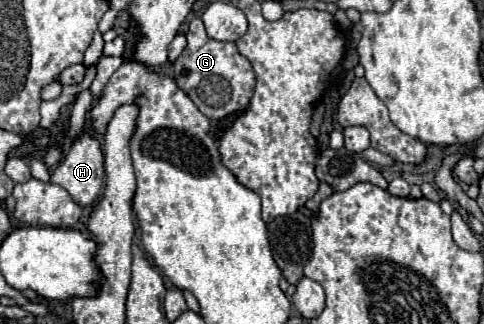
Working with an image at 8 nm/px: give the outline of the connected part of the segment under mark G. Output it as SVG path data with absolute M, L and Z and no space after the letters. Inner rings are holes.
M195 17L189 23L187 45L173 65L173 75L179 89L183 89L197 105L197 109L211 121L223 119L225 115L245 109L251 101L253 85L255 85L253 67L245 57L241 57L241 53L237 51L237 45L211 39L205 33L203 21L199 17Z

